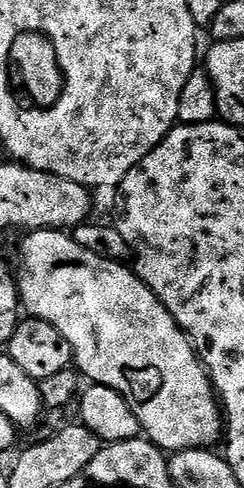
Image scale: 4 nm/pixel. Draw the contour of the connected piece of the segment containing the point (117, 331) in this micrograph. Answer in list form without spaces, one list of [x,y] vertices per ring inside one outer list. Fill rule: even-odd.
[[[38,229],[29,232],[25,237],[28,238],[20,245],[20,269],[18,265],[20,304],[23,312],[28,317],[37,317],[46,323],[50,323],[50,327],[58,327],[58,331],[70,343],[75,368],[91,384],[110,387],[114,391],[118,391],[118,395],[122,395],[126,399],[130,411],[134,411],[143,436],[151,441],[153,445],[157,445],[165,451],[207,449],[215,446],[215,441],[217,444],[221,440],[224,431],[222,410],[216,396],[216,390],[212,387],[212,381],[208,378],[208,370],[201,363],[196,347],[192,344],[191,337],[188,337],[180,330],[180,325],[174,319],[174,315],[170,315],[170,311],[166,311],[166,307],[158,299],[158,295],[154,295],[154,291],[150,291],[150,287],[146,287],[146,283],[142,283],[142,279],[136,276],[135,272],[127,264],[111,261],[110,259],[102,259],[98,255],[90,255],[90,251],[78,247],[78,243],[74,243],[74,239],[67,232],[59,229]]]

